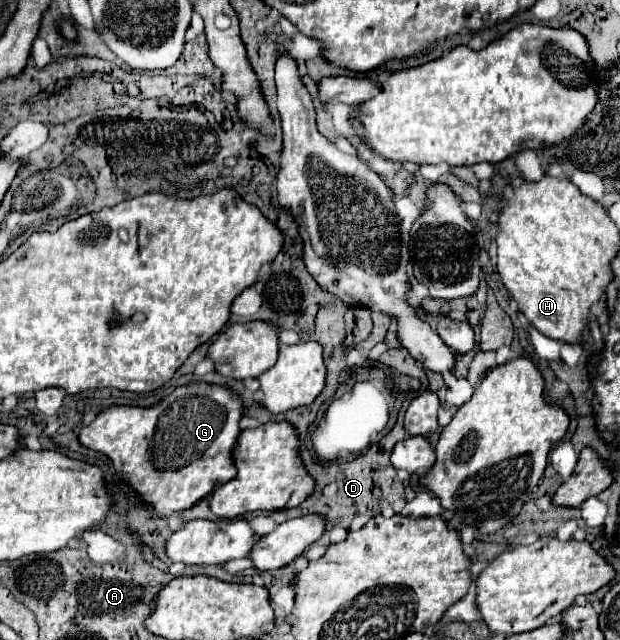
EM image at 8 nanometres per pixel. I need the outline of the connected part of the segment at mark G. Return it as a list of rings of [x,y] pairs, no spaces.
[[[207,382],[175,388],[167,398],[149,408],[111,406],[89,426],[81,428],[79,442],[105,454],[119,476],[139,496],[137,504],[151,508],[155,518],[167,518],[207,498],[215,488],[237,476],[231,450],[239,436],[241,398]]]

